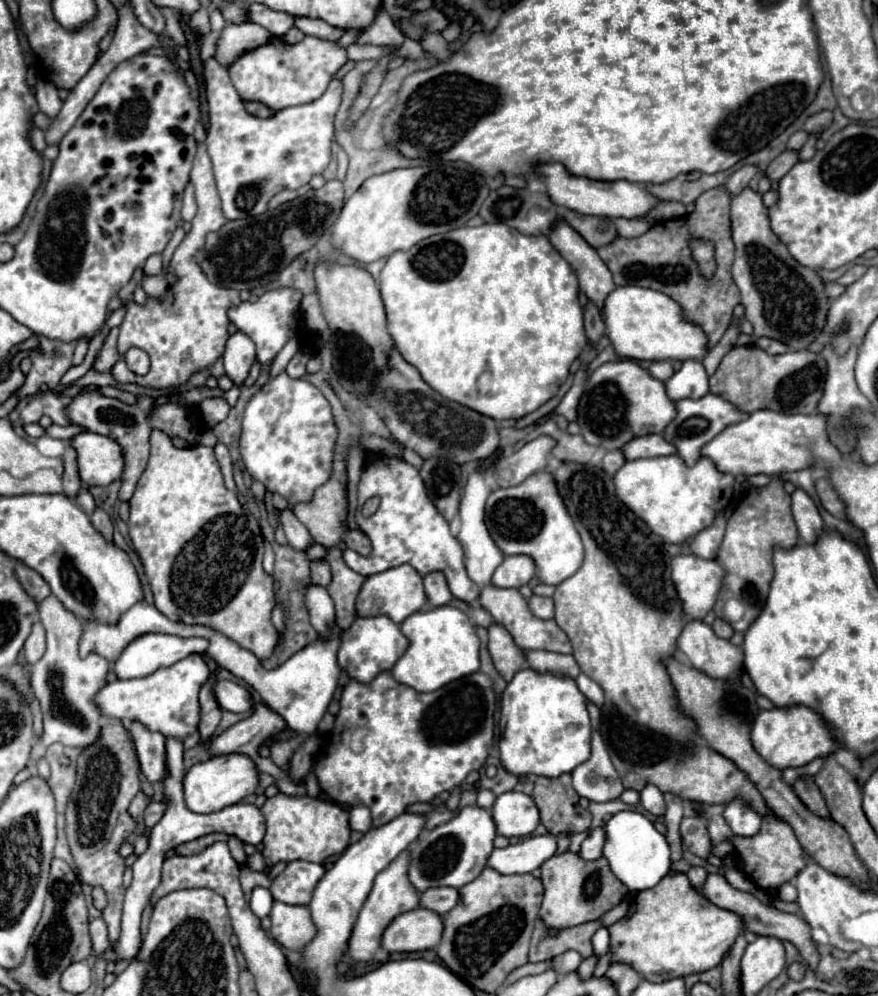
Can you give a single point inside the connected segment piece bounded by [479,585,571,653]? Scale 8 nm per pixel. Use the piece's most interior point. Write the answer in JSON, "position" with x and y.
{"position":[507,607]}

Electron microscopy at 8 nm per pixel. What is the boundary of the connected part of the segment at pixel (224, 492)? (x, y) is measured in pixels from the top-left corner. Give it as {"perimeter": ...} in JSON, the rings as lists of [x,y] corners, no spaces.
{"perimeter":[[[159,429],[152,431],[149,443],[151,452],[147,469],[129,501],[129,535],[143,563],[155,607],[173,621],[189,625],[201,623],[221,631],[239,647],[249,649],[259,661],[269,659],[279,643],[279,633],[271,625],[271,611],[275,607],[273,577],[261,567],[263,537],[255,517],[239,503],[237,493],[225,487],[211,447],[197,445],[177,449],[169,436]]]}

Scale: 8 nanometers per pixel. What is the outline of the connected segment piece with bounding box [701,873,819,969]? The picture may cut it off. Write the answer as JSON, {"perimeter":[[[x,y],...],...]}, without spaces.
{"perimeter":[[[721,873],[707,877],[707,883],[705,883],[705,889],[703,889],[701,895],[707,897],[713,905],[737,913],[737,915],[745,921],[745,931],[751,931],[751,933],[755,933],[755,935],[769,935],[769,937],[777,937],[777,939],[791,941],[791,943],[801,951],[801,955],[805,957],[805,961],[809,963],[809,969],[817,969],[819,953],[817,953],[817,949],[815,949],[815,945],[813,945],[813,941],[811,941],[811,929],[807,927],[807,923],[805,923],[799,915],[779,911],[779,909],[773,907],[773,905],[761,903],[755,895],[731,887],[731,885],[725,881],[725,877],[723,877]]]}

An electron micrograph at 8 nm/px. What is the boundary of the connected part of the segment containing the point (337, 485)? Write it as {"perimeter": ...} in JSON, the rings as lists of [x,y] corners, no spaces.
{"perimeter":[[[335,457],[333,461],[333,471],[327,483],[323,483],[321,487],[315,489],[311,501],[307,503],[297,503],[293,507],[293,513],[297,515],[297,519],[307,527],[307,531],[311,533],[313,541],[325,547],[333,547],[341,541],[343,535],[343,523],[345,523],[345,515],[347,515],[347,499],[345,499],[345,487],[347,487],[347,473],[345,473],[345,461],[341,457]]]}

